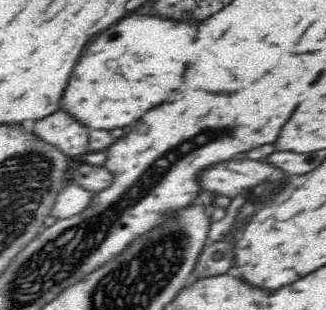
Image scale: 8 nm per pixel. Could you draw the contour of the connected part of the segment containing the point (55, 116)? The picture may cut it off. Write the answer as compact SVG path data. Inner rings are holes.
M63 109L35 121L33 131L41 139L61 147L69 156L79 155L79 153L87 151L87 147L89 147L87 125L83 125L77 117L71 117L71 113L67 113Z

